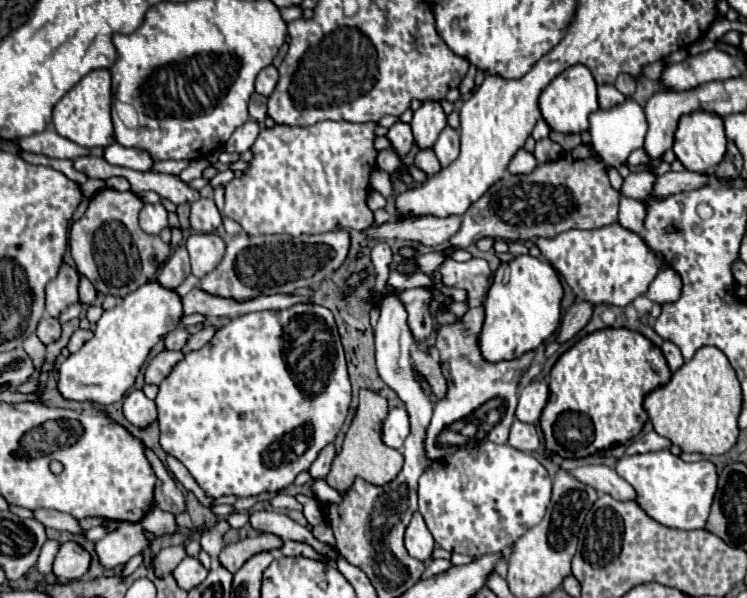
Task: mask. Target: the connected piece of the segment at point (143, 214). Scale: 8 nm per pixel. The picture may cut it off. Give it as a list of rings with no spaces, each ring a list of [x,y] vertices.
[[[145,204],[139,212],[139,226],[147,234],[159,234],[163,228],[167,228],[167,210],[161,204]]]

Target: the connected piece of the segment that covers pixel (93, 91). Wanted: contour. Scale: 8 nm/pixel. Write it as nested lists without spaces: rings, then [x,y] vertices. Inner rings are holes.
[[[93,70],[89,72],[73,90],[69,90],[53,108],[53,124],[55,130],[69,138],[71,142],[95,148],[109,146],[115,142],[113,122],[111,122],[111,74],[109,70]]]

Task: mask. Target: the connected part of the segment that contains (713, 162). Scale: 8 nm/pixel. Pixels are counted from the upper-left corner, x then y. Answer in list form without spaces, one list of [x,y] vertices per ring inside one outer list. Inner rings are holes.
[[[691,112],[681,116],[673,152],[687,170],[711,172],[725,156],[727,137],[723,120],[713,112]]]

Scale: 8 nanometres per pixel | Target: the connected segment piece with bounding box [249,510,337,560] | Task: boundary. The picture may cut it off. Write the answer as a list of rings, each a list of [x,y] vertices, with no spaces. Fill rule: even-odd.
[[[261,510],[261,512],[251,512],[249,516],[249,524],[259,530],[259,532],[275,534],[283,540],[293,540],[299,542],[307,542],[309,546],[313,546],[317,552],[329,556],[331,560],[335,560],[337,552],[333,548],[329,548],[327,544],[321,544],[319,540],[313,538],[313,534],[309,532],[309,528],[299,526],[297,522],[293,522],[291,518],[287,518],[281,512],[271,512],[271,510]]]

